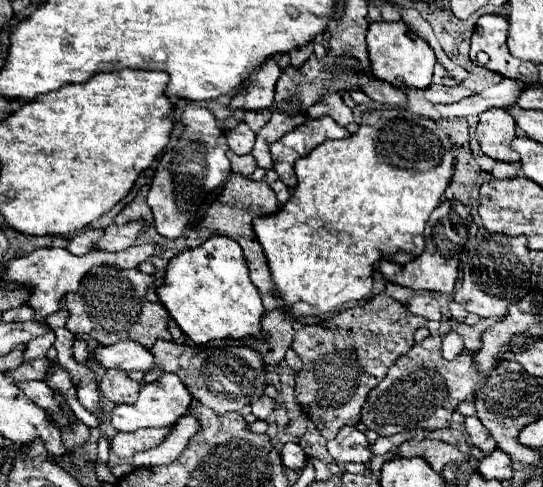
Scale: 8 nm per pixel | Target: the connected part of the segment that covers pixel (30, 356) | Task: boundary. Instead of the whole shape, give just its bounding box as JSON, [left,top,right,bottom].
[23,332,55,360]

